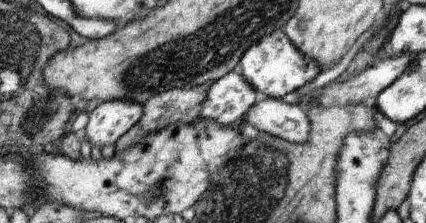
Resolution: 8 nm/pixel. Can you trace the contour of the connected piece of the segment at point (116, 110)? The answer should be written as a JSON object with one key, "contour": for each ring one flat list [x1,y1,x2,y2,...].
{"contour":[[105,101,93,109,89,123,81,133,92,147,115,144,135,123,139,122,143,107,135,101]]}

